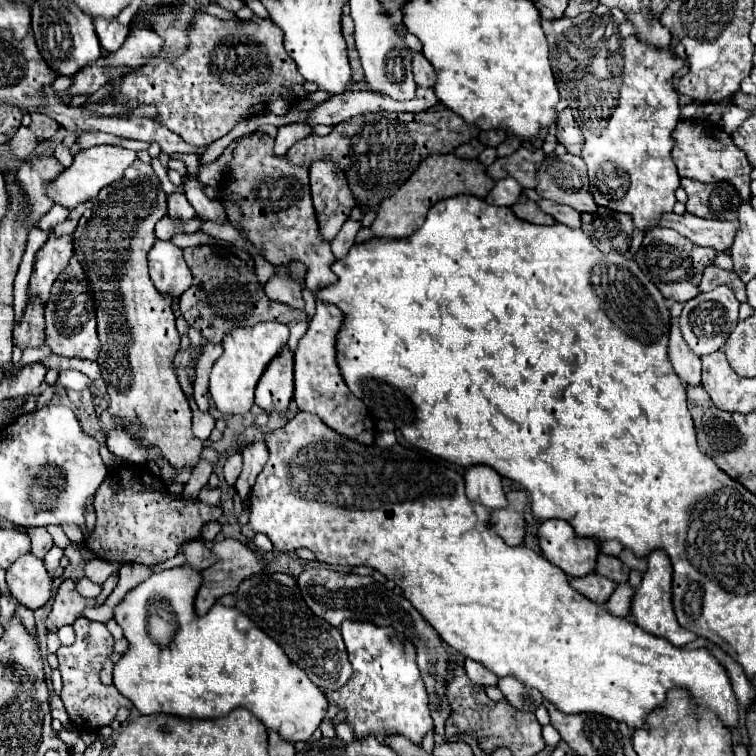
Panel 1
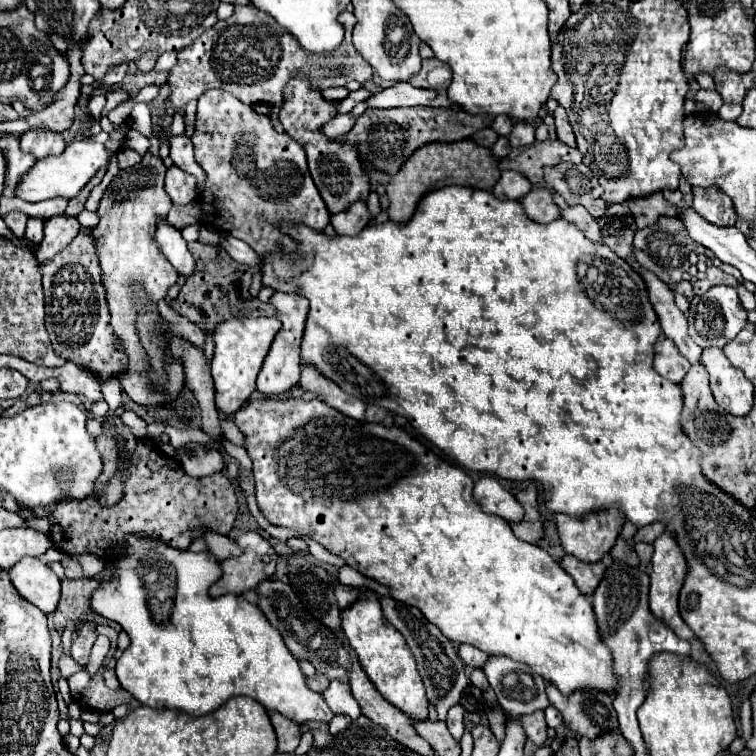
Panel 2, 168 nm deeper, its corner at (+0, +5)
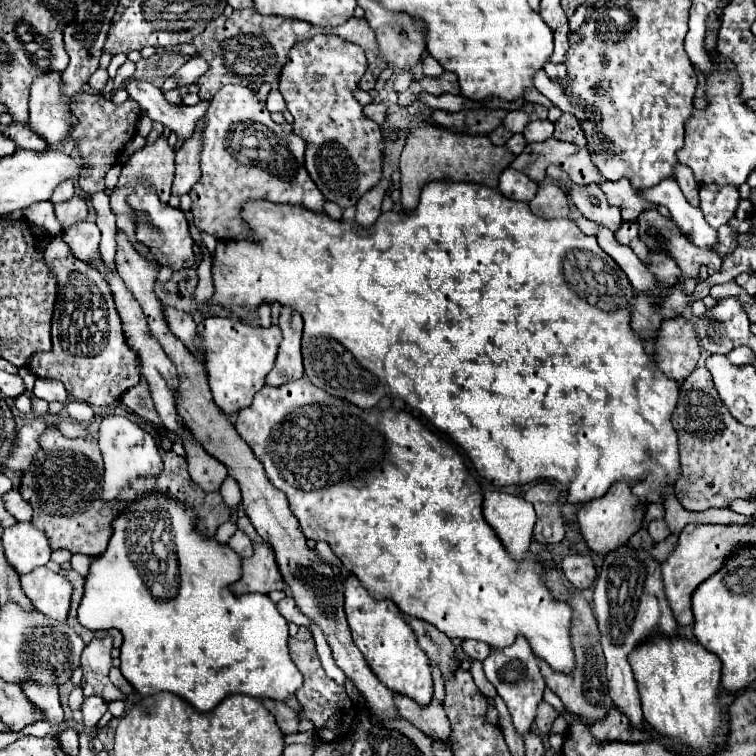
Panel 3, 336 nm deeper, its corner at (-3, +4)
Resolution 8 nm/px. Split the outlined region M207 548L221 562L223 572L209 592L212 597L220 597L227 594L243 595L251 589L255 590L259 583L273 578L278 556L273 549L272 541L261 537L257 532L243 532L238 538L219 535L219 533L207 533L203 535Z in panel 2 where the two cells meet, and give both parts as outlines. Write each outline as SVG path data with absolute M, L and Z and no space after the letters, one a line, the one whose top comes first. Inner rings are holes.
M207 533L203 535L207 548L214 554L219 562L229 559L229 557L237 557L242 555L242 547L238 546L235 539L230 536L219 535L219 533Z
M243 532L238 538L235 538L238 546L242 547L242 555L229 557L221 561L223 572L221 579L218 579L209 592L212 597L220 597L227 594L243 595L251 589L255 590L259 583L273 578L278 556L273 549L272 541L261 537L257 532Z

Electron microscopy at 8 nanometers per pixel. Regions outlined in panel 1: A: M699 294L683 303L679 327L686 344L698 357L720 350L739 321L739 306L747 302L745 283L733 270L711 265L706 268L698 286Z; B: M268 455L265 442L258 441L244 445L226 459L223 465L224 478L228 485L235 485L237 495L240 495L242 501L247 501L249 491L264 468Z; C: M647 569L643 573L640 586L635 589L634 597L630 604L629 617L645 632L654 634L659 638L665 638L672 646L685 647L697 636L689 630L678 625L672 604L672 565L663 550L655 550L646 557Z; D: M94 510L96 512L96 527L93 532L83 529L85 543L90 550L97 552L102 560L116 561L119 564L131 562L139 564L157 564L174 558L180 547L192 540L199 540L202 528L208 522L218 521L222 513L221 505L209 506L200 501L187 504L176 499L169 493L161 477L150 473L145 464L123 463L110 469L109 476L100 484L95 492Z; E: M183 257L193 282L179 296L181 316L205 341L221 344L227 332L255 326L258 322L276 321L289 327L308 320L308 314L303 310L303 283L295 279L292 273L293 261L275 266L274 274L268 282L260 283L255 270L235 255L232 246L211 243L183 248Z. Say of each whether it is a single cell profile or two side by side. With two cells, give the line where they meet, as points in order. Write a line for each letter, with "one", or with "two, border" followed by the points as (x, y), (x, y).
A: two, border (699, 292), (708, 291), (720, 284), (727, 285), (741, 302)
B: two, border (240, 450), (242, 467), (235, 480), (235, 484)
C: one
D: one
E: two, border (265, 283), (264, 291), (270, 299), (285, 302), (290, 306), (302, 309)

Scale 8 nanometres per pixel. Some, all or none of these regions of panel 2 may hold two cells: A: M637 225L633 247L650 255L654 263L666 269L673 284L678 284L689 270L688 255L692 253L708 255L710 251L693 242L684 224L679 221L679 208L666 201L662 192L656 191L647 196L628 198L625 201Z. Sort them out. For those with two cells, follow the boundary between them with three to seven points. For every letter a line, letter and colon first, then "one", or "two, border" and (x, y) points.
A: two, border (678, 218), (676, 216), (663, 215), (652, 224), (637, 228)

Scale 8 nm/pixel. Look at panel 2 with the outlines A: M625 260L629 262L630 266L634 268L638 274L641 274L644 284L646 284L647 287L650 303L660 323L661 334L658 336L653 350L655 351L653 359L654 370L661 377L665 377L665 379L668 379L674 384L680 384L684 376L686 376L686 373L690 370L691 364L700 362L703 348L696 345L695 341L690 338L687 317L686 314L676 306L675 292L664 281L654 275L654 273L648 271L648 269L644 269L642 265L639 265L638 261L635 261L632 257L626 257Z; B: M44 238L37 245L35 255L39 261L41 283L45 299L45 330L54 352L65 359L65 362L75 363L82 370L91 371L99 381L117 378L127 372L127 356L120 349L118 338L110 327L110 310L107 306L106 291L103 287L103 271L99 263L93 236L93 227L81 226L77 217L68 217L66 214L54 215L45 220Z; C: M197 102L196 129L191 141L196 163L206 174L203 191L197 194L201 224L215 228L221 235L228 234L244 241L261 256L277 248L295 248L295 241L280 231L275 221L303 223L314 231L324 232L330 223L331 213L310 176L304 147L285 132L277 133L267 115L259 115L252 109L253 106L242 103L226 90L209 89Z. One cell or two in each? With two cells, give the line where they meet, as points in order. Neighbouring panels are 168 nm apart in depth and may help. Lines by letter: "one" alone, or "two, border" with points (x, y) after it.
A: two, border (661, 332), (673, 342), (690, 364)
B: two, border (81, 226), (64, 248), (39, 264)
C: one

